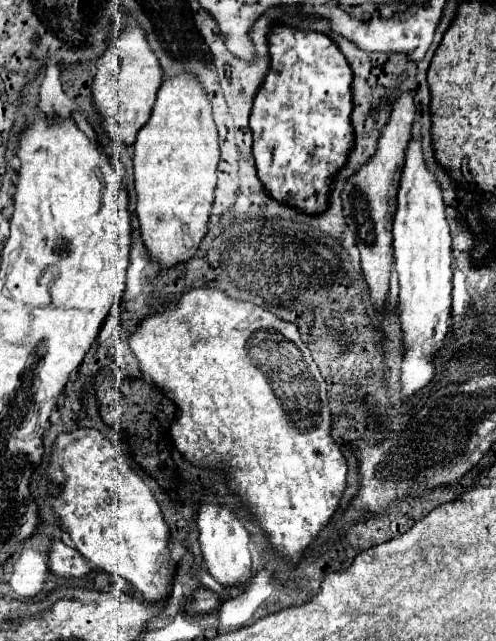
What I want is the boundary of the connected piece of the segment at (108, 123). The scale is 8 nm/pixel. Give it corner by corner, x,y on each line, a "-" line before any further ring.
128,19
128,29
114,41
114,47
96,61
96,77
92,81
92,103
102,119
102,127
110,139
118,145
130,147
136,143
136,133
148,123
158,89
162,85
162,69
158,67
156,55
146,43
144,31

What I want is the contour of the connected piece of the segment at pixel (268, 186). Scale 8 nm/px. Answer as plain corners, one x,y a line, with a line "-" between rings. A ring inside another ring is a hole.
276,25
268,35
272,67
260,87
252,115
250,129
254,133
254,159
258,169
258,179
262,181
266,193
280,203
286,203
300,213
320,215
328,209
330,187
336,173
346,165
348,155
354,147
354,127
350,125
352,111
352,75
340,49
322,33
300,31
284,25

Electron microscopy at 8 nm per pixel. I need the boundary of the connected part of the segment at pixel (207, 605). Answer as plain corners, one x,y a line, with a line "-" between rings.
200,587
196,591
196,595
194,595
194,599
186,605
186,611
190,611
190,613
208,613
208,611
218,609
220,603
222,601
220,601
220,597
214,591

